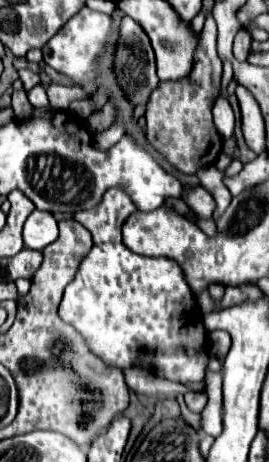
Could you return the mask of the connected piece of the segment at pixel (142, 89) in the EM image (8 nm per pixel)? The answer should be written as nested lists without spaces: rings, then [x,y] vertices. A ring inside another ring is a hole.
[[[129,16],[121,18],[121,30],[119,30],[119,40],[117,40],[117,48],[115,48],[115,58],[113,58],[113,72],[117,76],[117,84],[121,86],[121,90],[125,92],[125,96],[129,98],[129,102],[133,106],[139,104],[147,104],[149,96],[153,92],[153,88],[159,86],[159,78],[155,72],[155,54],[149,42],[149,36],[145,34],[145,30]]]

